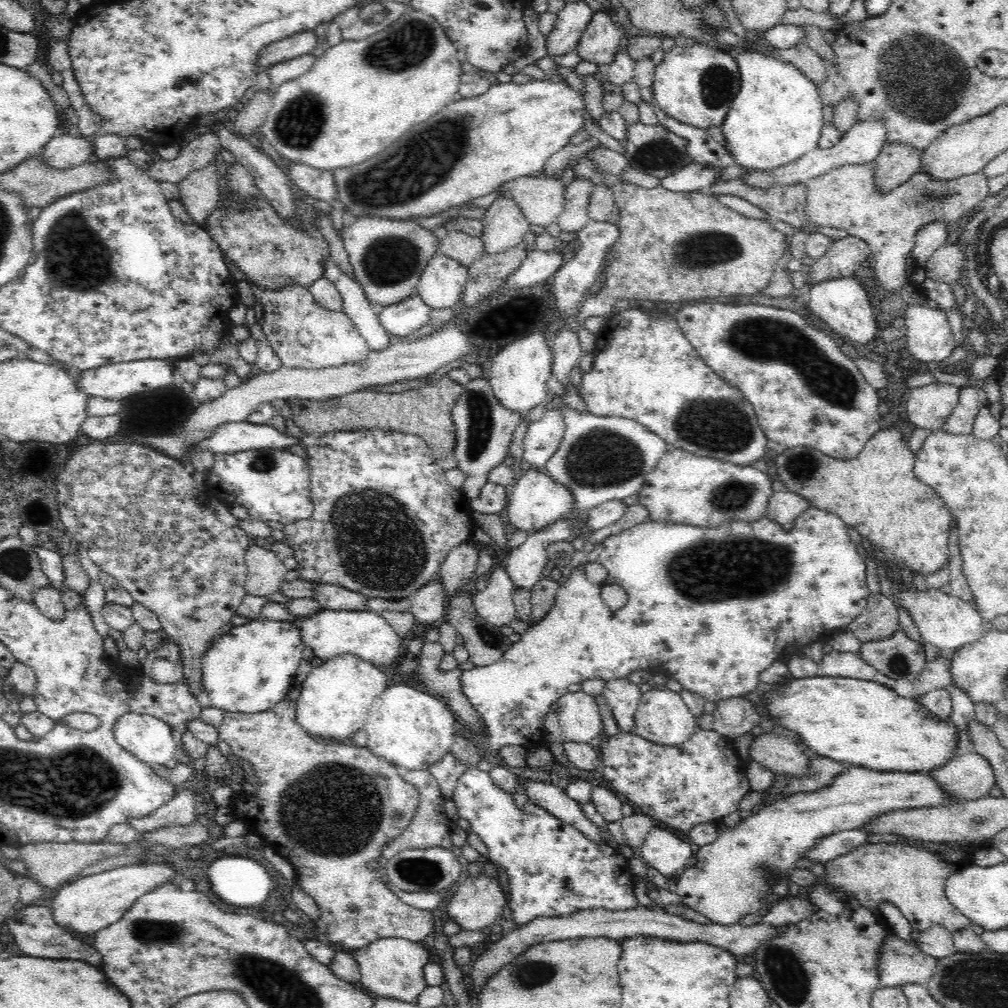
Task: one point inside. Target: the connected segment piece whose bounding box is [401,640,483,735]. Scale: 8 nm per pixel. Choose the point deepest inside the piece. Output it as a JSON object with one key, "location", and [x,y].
{"location":[445,684]}

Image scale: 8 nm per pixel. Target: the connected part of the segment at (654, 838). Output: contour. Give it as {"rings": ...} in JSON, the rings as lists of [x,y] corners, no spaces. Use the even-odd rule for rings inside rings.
{"rings":[[[654,827],[644,845],[640,848],[644,859],[650,866],[665,877],[673,876],[677,870],[684,869],[692,858],[692,847],[688,842],[667,829]]]}

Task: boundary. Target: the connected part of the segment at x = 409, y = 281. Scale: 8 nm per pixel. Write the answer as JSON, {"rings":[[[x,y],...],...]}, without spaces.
{"rings":[[[353,217],[340,231],[355,280],[365,290],[372,304],[388,306],[414,294],[426,265],[438,252],[440,240],[413,220],[396,220],[382,217]]]}

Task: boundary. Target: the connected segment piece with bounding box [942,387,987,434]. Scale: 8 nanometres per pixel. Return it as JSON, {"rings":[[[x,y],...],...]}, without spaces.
{"rings":[[[960,388],[960,400],[950,414],[942,430],[950,434],[970,434],[976,421],[976,414],[987,403],[987,393],[983,388]]]}

